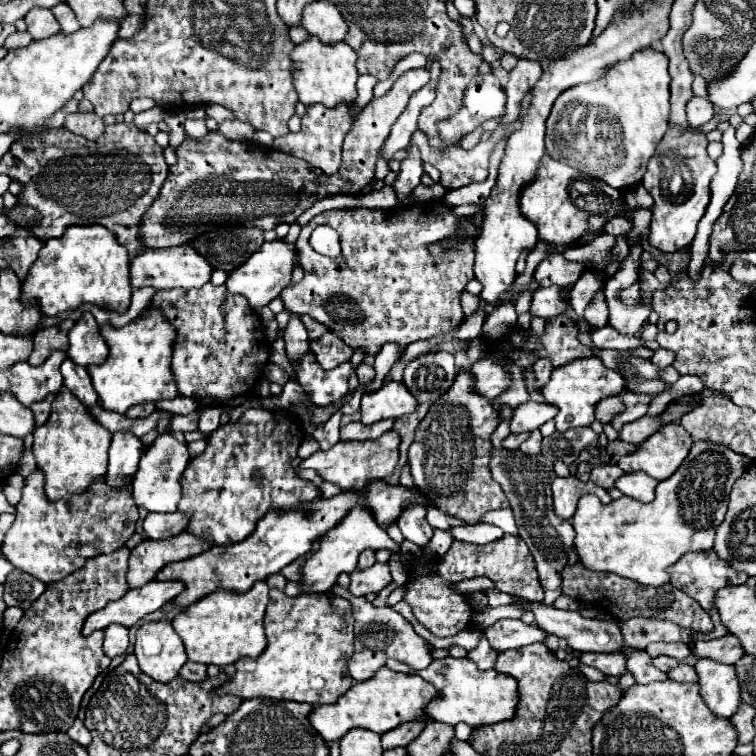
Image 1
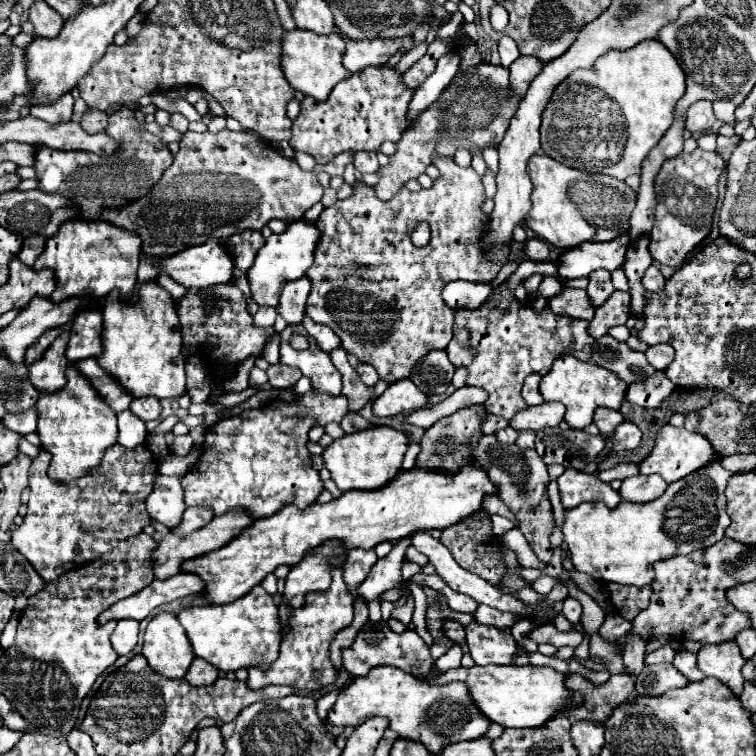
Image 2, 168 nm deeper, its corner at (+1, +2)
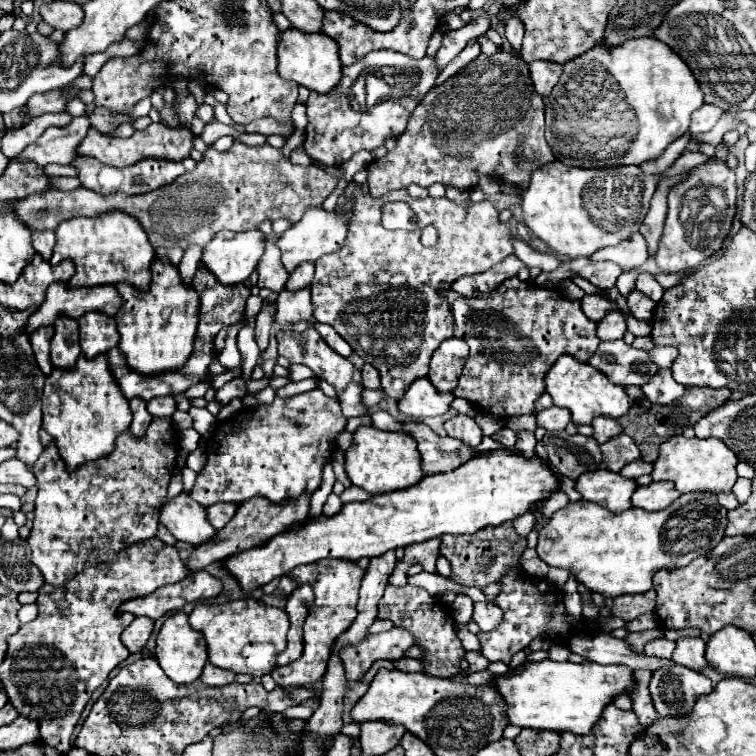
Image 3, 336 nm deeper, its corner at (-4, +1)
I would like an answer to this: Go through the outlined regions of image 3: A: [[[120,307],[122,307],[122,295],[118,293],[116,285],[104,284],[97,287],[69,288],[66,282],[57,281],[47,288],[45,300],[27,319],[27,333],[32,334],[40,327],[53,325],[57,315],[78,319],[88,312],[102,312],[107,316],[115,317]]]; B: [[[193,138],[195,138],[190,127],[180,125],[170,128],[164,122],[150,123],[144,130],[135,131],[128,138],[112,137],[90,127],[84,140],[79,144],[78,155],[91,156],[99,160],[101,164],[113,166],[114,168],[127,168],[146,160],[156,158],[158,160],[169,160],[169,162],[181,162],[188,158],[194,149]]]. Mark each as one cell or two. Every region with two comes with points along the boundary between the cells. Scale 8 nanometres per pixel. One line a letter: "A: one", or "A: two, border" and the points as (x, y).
A: one
B: one

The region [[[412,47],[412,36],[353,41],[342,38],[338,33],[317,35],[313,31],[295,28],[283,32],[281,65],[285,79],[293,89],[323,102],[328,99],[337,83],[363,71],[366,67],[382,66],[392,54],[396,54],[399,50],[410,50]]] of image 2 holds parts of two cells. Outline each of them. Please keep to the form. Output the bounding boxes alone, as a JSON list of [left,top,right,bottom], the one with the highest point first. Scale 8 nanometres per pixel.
[[281,28,352,101],[342,36,413,74]]

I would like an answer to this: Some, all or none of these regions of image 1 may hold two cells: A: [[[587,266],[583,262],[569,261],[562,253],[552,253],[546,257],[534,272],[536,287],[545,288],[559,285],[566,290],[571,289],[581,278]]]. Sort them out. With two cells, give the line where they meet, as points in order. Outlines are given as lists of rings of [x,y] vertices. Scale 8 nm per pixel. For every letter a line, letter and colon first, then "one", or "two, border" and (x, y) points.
A: one

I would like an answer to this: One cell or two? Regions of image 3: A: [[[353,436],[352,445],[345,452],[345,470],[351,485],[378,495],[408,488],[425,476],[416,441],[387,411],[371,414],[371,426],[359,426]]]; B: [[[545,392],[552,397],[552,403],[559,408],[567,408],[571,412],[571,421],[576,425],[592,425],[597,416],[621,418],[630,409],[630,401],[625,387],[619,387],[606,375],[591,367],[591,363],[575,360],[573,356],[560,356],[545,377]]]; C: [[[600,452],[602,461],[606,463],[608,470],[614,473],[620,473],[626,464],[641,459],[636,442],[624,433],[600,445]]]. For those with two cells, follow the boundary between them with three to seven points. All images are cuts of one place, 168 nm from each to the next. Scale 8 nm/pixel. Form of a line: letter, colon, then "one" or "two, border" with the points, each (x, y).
A: two, border (371, 425), (381, 429), (402, 431)
B: one
C: one

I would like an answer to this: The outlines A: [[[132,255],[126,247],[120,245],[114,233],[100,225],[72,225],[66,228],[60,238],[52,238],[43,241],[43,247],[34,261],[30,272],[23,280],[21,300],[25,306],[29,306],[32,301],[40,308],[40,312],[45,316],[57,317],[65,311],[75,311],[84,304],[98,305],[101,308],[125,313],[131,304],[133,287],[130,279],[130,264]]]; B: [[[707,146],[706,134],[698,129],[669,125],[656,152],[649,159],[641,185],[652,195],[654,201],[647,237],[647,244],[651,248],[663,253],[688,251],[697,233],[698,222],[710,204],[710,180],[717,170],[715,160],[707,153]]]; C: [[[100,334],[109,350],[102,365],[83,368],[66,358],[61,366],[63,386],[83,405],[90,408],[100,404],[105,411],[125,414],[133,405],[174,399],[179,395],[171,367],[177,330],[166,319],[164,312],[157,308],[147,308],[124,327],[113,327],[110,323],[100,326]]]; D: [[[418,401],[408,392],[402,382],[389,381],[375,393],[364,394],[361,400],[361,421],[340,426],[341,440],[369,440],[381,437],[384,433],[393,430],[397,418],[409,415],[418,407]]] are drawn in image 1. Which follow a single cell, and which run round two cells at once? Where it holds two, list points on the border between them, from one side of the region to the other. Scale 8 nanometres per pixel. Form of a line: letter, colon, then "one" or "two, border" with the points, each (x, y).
A: one
B: one
C: two, border (88, 368), (87, 373), (90, 377), (90, 383), (100, 403)
D: two, border (396, 418), (384, 418), (369, 424), (360, 421)

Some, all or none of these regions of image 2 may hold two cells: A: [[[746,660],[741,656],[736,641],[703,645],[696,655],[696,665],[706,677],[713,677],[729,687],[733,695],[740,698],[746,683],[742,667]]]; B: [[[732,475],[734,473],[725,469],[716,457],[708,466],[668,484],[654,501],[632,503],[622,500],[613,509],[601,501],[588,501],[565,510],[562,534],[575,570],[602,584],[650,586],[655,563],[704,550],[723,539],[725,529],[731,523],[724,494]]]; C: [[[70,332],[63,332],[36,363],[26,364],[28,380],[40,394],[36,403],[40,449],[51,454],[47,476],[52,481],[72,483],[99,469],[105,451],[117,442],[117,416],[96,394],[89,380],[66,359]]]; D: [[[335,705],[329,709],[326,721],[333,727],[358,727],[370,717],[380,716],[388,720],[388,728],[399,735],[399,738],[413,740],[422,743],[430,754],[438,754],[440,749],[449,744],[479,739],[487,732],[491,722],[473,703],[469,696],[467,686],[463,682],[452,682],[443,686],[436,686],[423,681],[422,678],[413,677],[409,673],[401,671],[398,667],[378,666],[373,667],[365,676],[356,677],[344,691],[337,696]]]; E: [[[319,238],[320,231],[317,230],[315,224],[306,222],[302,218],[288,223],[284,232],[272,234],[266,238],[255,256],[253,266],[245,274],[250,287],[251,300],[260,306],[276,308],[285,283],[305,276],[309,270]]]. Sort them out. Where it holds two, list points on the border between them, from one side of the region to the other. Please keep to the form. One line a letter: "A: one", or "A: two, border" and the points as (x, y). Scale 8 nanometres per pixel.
A: one
B: one
C: two, border (69, 363), (65, 369), (65, 384), (58, 390), (40, 394)
D: one
E: one

